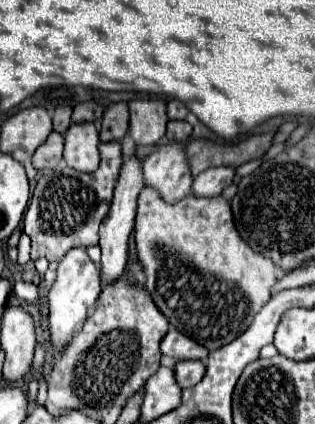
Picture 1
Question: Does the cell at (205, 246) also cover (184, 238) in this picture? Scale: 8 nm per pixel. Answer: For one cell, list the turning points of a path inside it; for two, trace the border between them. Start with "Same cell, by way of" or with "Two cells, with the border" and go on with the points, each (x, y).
Same cell, by way of (190, 247)

